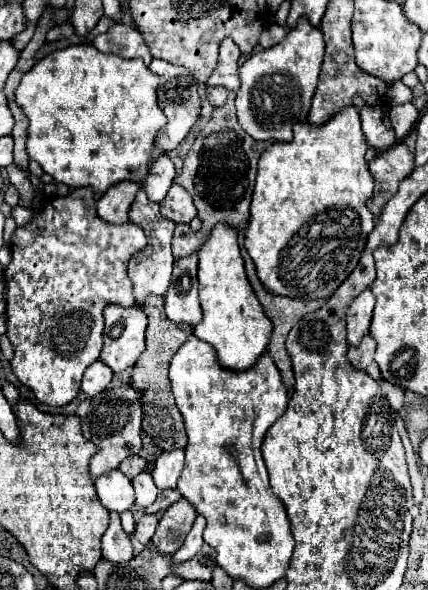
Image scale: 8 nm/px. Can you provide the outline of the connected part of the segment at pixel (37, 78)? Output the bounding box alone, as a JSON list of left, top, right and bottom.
[16,44,166,194]

